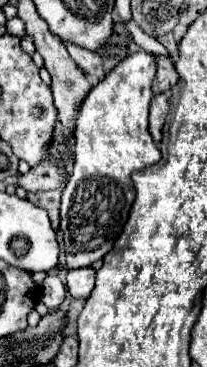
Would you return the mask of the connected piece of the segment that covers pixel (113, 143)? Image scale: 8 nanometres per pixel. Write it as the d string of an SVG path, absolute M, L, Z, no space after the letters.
M144 50L128 54L120 64L116 64L86 96L80 106L76 128L74 128L74 166L70 180L62 192L62 206L60 206L60 230L64 232L64 250L66 250L66 268L82 268L92 266L98 258L104 258L120 236L130 206L134 202L134 186L132 186L132 172L148 168L160 160L160 150L154 146L152 136L148 131L149 109L152 80L156 74L154 56Z

